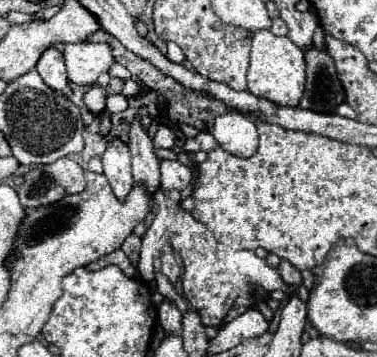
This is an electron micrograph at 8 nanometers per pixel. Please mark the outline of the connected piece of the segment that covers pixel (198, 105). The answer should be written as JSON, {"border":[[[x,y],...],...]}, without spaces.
{"border":[[[99,29],[97,33],[93,33],[93,37],[89,37],[87,41],[109,41],[109,45],[113,45],[113,57],[115,57],[117,63],[121,63],[123,67],[127,67],[127,69],[129,69],[135,77],[139,77],[149,89],[153,89],[153,91],[165,95],[165,99],[169,101],[169,119],[171,119],[173,125],[191,125],[191,127],[195,127],[195,129],[199,129],[199,131],[211,131],[211,129],[213,129],[213,121],[215,121],[217,115],[227,113],[227,111],[233,111],[233,109],[229,109],[225,103],[207,97],[205,93],[197,93],[197,91],[193,91],[193,89],[185,89],[181,83],[173,81],[169,75],[163,75],[163,73],[161,73],[155,65],[151,65],[149,61],[145,61],[145,59],[137,57],[135,53],[127,51],[115,37],[111,37],[111,35],[109,35],[107,31],[103,31],[103,29]]]}

